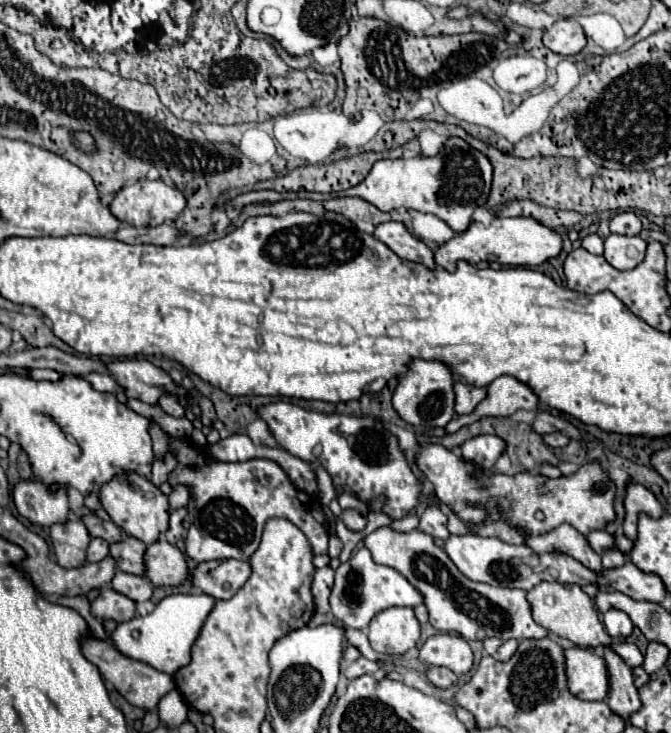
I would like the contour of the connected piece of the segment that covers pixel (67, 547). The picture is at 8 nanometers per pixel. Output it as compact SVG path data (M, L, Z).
M81 519L51 525L51 543L61 567L73 569L85 563L85 551L91 537Z

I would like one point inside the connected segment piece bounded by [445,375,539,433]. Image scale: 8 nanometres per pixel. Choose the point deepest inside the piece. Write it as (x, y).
(507, 395)

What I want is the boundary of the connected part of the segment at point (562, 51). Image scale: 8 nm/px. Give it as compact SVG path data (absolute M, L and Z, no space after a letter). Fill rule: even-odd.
M559 19L553 23L551 29L543 33L543 43L553 53L571 57L583 51L585 47L585 33L577 19Z

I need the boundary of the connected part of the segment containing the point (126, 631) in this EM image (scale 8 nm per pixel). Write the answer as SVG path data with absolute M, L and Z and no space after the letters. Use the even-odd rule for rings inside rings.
M169 595L157 603L155 611L145 617L133 617L131 621L119 623L115 633L109 637L113 639L115 647L125 647L125 655L137 661L143 661L157 671L173 675L177 669L185 667L191 661L191 645L197 639L203 621L211 613L215 599L211 595Z

